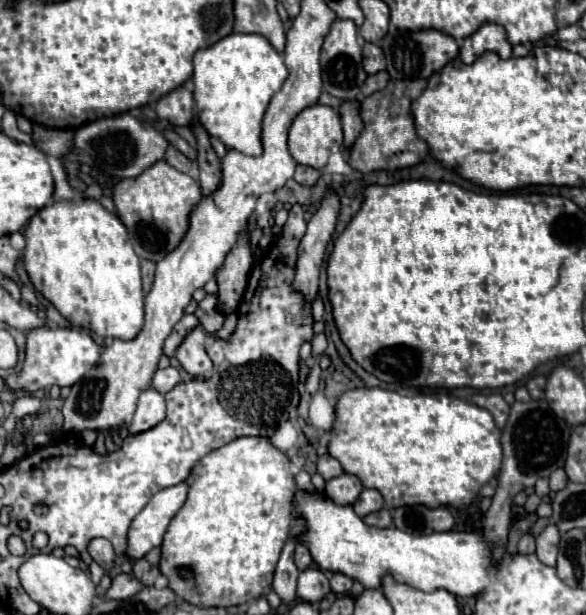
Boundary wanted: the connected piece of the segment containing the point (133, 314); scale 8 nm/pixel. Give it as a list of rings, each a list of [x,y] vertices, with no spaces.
[[[82,197],[80,201],[54,201],[36,211],[24,227],[26,247],[22,251],[24,269],[32,285],[76,327],[88,329],[100,337],[134,339],[144,323],[144,291],[140,279],[140,259],[128,243],[124,223],[116,213],[106,211],[100,201]]]

